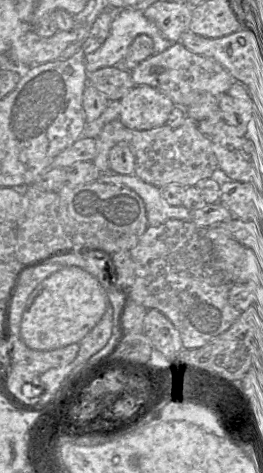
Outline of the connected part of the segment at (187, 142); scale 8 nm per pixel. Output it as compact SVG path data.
M190 118L178 128L164 125L144 131L130 130L118 120L107 123L96 138L97 155L92 161L101 173L112 173L108 154L112 147L119 144L126 145L135 157L133 175L154 187L190 187L205 179L220 182L218 161L213 153L211 140L200 132Z

